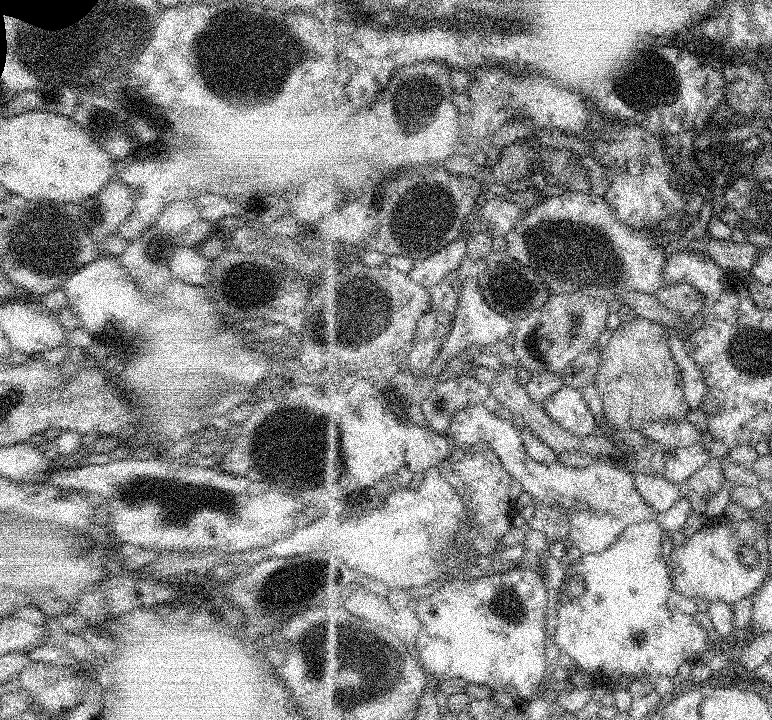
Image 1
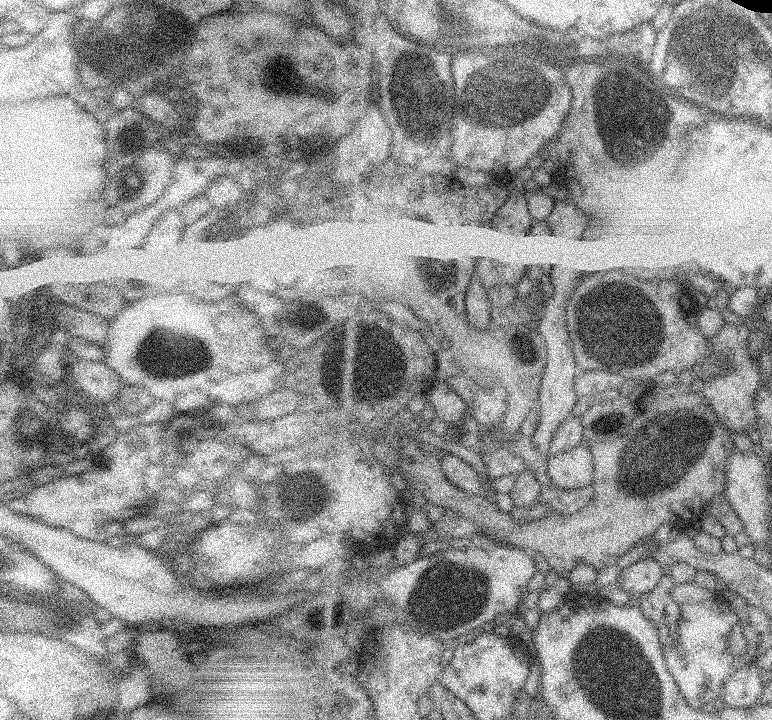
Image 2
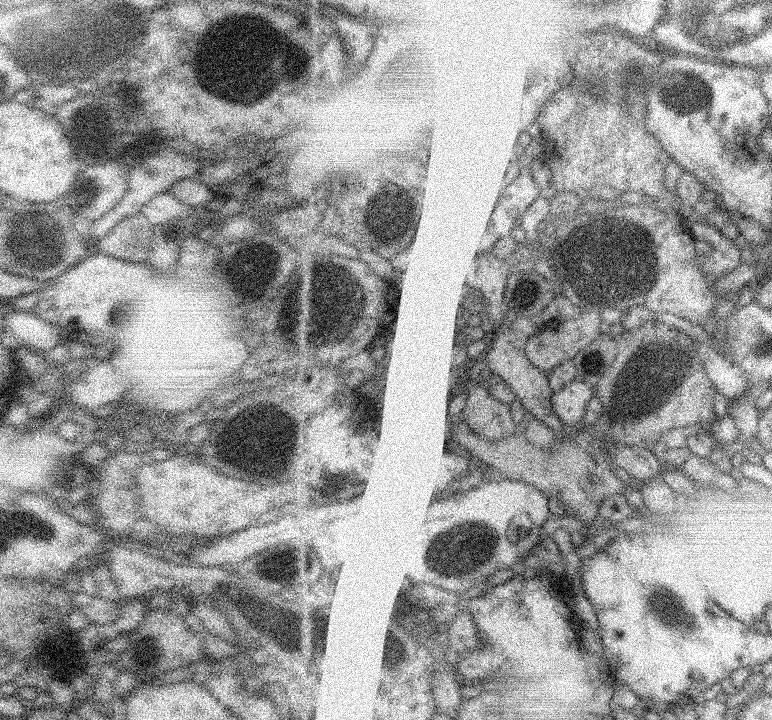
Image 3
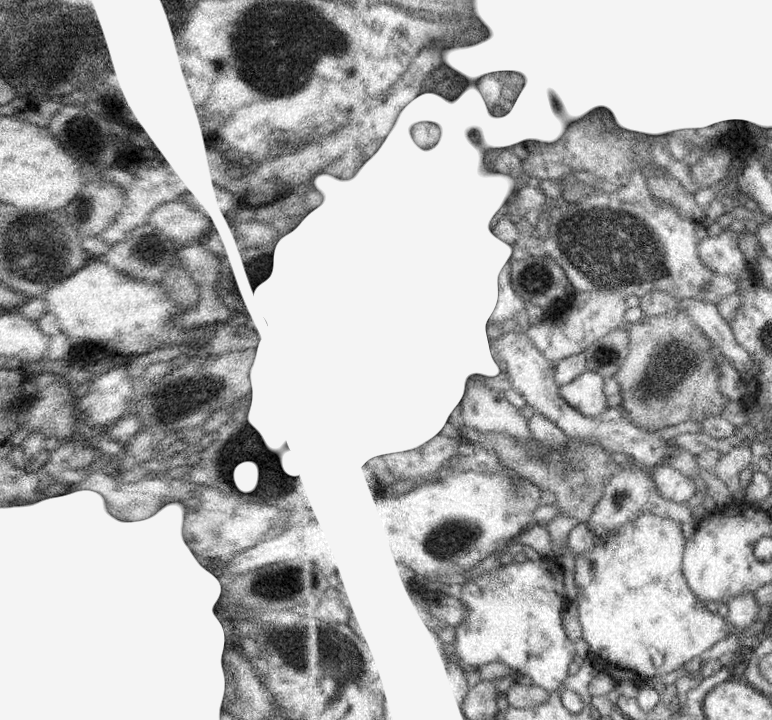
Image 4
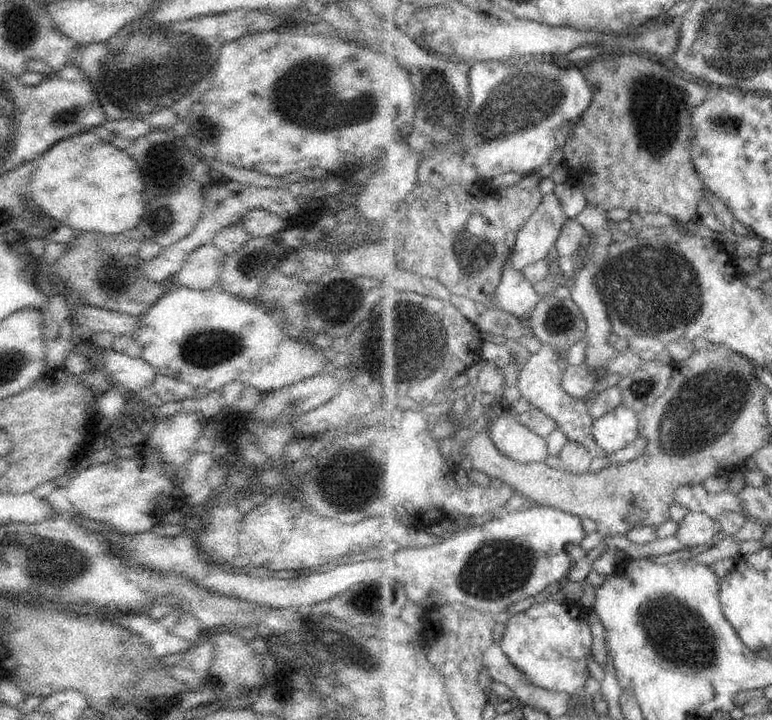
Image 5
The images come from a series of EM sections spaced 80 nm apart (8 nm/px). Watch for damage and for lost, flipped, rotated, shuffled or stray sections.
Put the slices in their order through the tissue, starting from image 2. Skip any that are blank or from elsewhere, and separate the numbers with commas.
2, 5, 3, 4, 1

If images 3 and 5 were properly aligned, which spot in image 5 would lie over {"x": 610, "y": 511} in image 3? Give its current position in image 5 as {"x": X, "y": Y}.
{"x": 645, "y": 540}

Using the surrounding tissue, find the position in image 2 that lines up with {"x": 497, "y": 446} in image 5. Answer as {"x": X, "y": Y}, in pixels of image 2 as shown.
{"x": 450, "y": 479}

